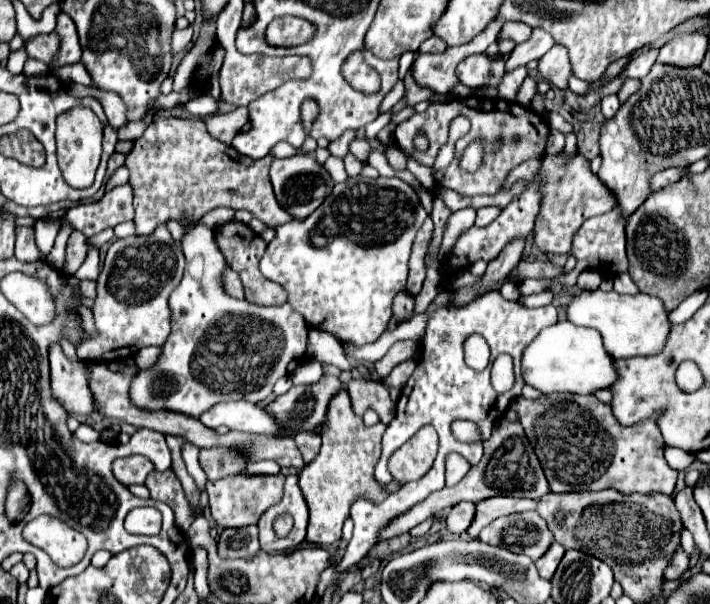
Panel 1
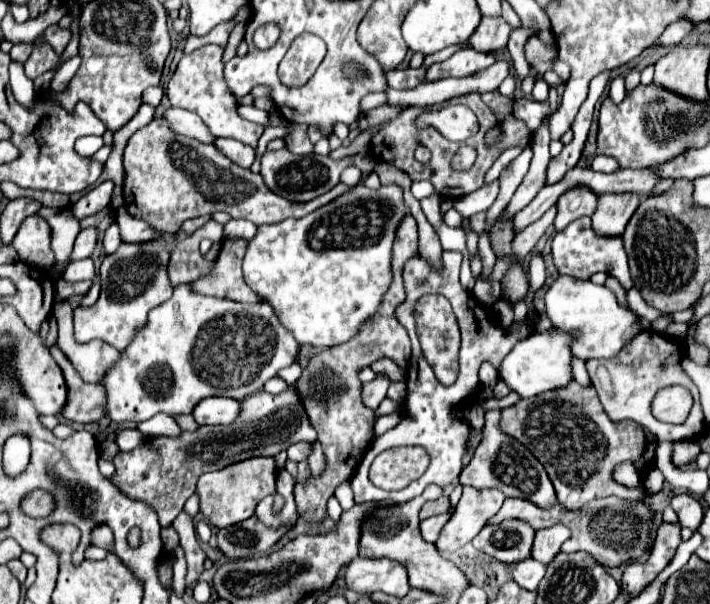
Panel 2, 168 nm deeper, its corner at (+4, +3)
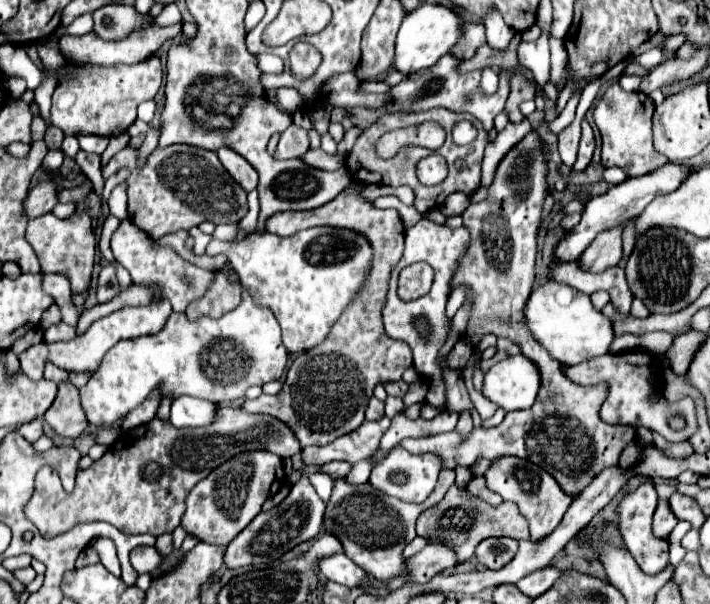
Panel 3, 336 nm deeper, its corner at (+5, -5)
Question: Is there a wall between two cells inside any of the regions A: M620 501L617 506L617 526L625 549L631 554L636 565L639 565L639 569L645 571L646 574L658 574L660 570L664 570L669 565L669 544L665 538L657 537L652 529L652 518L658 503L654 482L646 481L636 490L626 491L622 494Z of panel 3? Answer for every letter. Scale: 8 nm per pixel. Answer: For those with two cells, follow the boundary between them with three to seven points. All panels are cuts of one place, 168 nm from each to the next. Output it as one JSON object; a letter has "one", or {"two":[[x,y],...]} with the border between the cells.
{"A":"one"}

